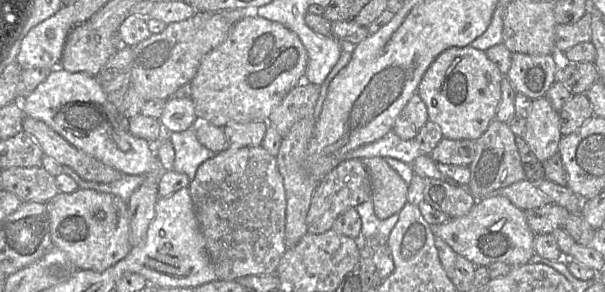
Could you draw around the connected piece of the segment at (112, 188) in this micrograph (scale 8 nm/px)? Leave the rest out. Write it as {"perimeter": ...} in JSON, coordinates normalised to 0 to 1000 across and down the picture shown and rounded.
{"perimeter":[[[102,565],[102,582],[107,596],[114,599],[126,620],[131,644],[152,647],[162,658],[187,664],[200,678],[210,699],[217,668],[238,620],[238,603],[235,599],[203,596],[203,603],[193,620],[183,627],[160,627],[136,613],[111,565]]]}

